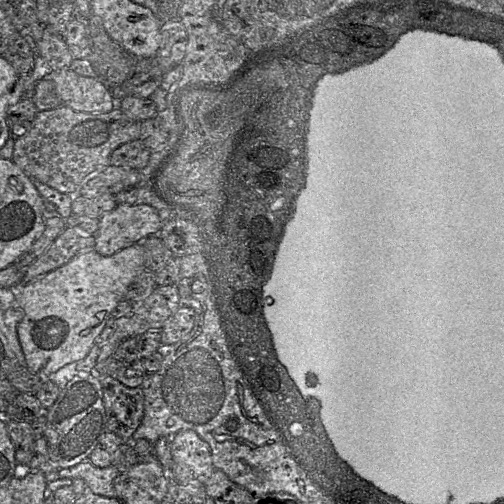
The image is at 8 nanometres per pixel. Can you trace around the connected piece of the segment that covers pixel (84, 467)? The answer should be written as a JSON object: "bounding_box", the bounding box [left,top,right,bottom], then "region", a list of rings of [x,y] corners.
{"bounding_box":[58,459,120,497],"region":[[[87,459],[73,467],[59,469],[58,474],[59,478],[83,479],[91,496],[116,497],[114,480],[120,472],[113,464],[100,468]]]}

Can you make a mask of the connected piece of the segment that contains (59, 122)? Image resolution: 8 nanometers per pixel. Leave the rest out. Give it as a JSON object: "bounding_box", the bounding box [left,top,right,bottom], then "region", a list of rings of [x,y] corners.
{"bounding_box":[11,104,140,193],"region":[[[61,104],[54,109],[36,113],[29,130],[15,140],[11,160],[30,178],[36,178],[61,193],[73,193],[78,192],[91,175],[110,165],[110,155],[117,147],[129,141],[138,140],[139,136],[140,122],[128,117],[118,107],[106,113],[87,113]]]}

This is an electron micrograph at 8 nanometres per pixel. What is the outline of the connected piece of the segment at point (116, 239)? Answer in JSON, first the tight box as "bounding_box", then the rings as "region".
{"bounding_box":[94,204,163,256],"region":[[[117,204],[113,210],[99,218],[94,249],[103,256],[113,255],[134,243],[143,242],[147,237],[158,235],[163,223],[155,208],[148,204]]]}

